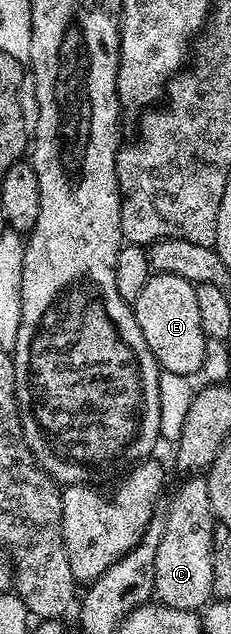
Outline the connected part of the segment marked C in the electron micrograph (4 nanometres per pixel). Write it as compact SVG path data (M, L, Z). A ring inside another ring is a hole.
M197 473L173 495L169 503L169 512L163 515L165 528L163 541L155 553L155 595L164 606L180 611L200 612L213 599L213 533L215 516L211 509L211 497L207 493L207 478Z

